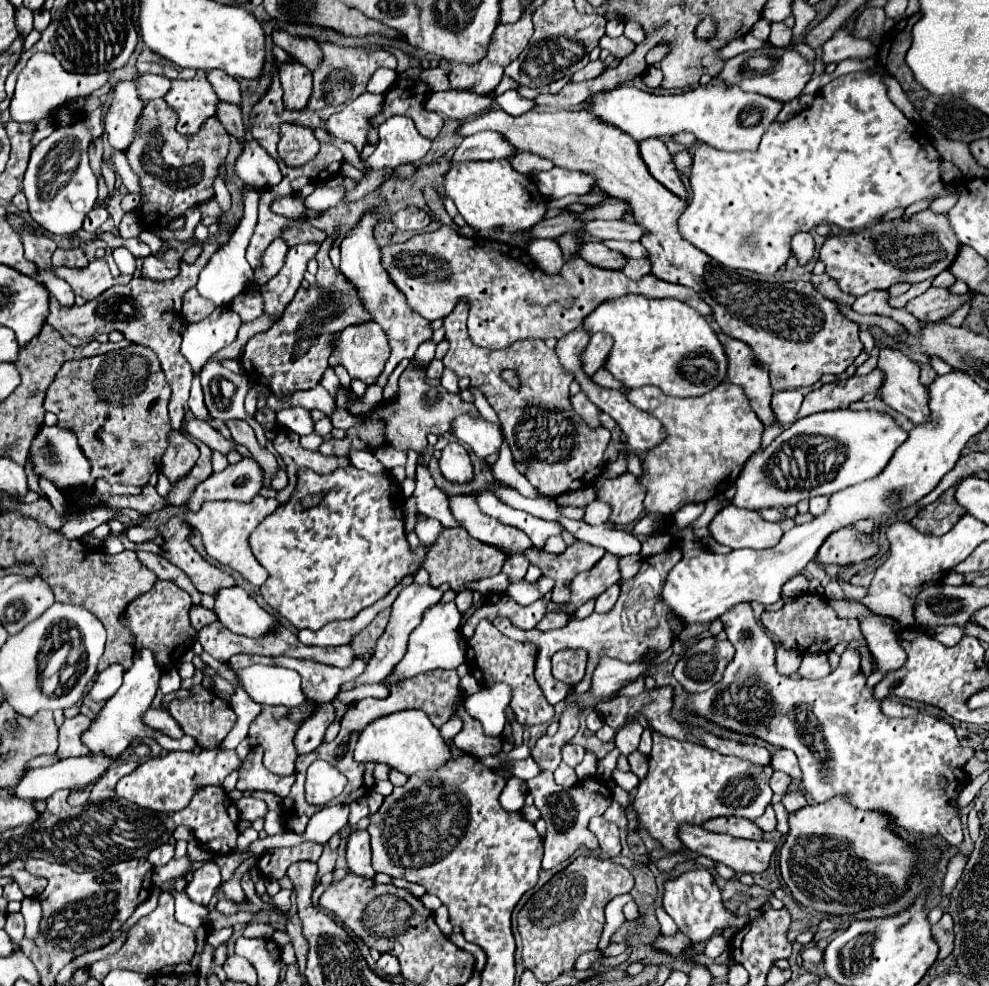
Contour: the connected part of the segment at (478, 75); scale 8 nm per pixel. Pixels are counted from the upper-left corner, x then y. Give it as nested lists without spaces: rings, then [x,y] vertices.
[[[522,16],[518,22],[514,22],[512,26],[498,26],[494,30],[494,36],[488,44],[488,50],[484,54],[484,58],[476,64],[452,64],[452,70],[450,70],[450,86],[452,88],[470,88],[474,90],[476,94],[490,94],[494,92],[494,88],[500,84],[502,76],[504,76],[504,68],[514,62],[518,58],[518,54],[526,48],[528,40],[532,38],[532,20],[530,16]]]

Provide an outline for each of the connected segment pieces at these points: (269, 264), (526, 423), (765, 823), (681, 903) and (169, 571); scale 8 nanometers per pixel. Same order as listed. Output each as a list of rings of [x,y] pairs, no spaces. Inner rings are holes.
[[[276,238],[262,255],[262,266],[254,273],[254,282],[258,286],[264,285],[282,266],[288,252],[288,244],[284,238]]]
[[[460,302],[460,306],[456,306],[456,310],[452,310],[444,318],[442,328],[446,330],[446,340],[450,348],[442,362],[458,378],[468,376],[472,380],[472,386],[486,396],[502,422],[502,430],[510,444],[514,460],[524,460],[530,464],[530,470],[526,474],[530,484],[540,494],[550,496],[590,486],[604,466],[602,454],[610,442],[610,430],[602,426],[596,430],[588,430],[588,426],[584,426],[584,420],[572,410],[568,398],[572,374],[560,368],[556,352],[546,348],[542,340],[534,338],[516,340],[504,350],[486,350],[472,344],[472,340],[468,338],[466,316],[468,306]],[[504,368],[518,370],[522,382],[520,390],[504,386],[500,378],[500,370]]]
[[[772,804],[766,808],[766,812],[756,820],[756,824],[764,830],[764,832],[772,832],[776,828],[776,814],[774,814],[774,808]]]
[[[698,868],[698,870],[686,872],[674,880],[668,880],[664,884],[664,910],[674,918],[674,922],[678,924],[678,930],[682,934],[686,934],[692,944],[706,942],[716,930],[724,930],[730,926],[742,928],[750,922],[748,916],[738,918],[724,908],[722,898],[720,898],[720,890],[714,884],[714,880],[706,868]]]
[[[136,552],[138,560],[152,570],[160,580],[174,580],[182,590],[186,590],[192,596],[194,604],[200,604],[200,592],[194,590],[192,582],[188,582],[188,576],[182,570],[176,570],[176,566],[172,566],[164,556],[160,554],[152,554],[152,552]]]

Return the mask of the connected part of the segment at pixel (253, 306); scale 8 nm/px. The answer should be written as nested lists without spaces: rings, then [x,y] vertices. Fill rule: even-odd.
[[[240,294],[232,304],[230,308],[234,312],[240,314],[240,318],[258,318],[262,314],[262,302],[260,302],[260,296],[254,296],[254,294]]]

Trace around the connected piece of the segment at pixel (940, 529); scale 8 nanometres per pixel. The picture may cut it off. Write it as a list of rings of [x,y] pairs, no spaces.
[[[950,488],[936,502],[922,508],[910,520],[910,524],[922,534],[940,536],[940,534],[946,534],[956,524],[956,520],[960,520],[964,514],[966,510],[956,502],[954,488]]]

